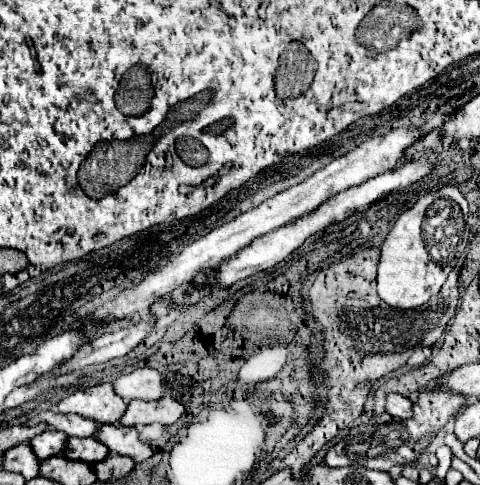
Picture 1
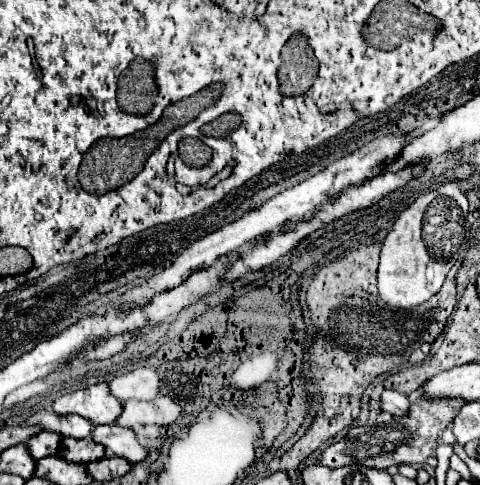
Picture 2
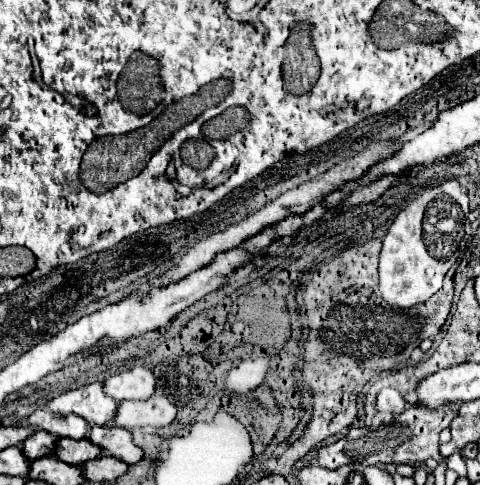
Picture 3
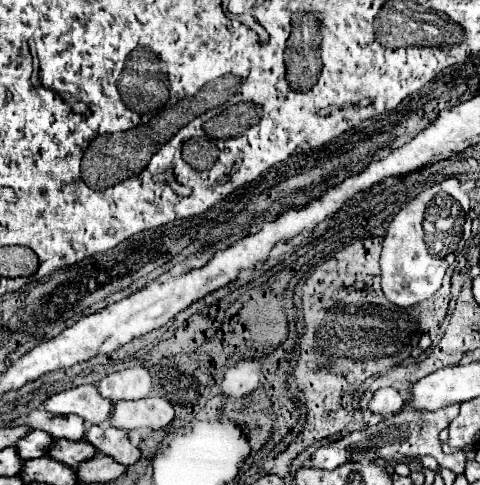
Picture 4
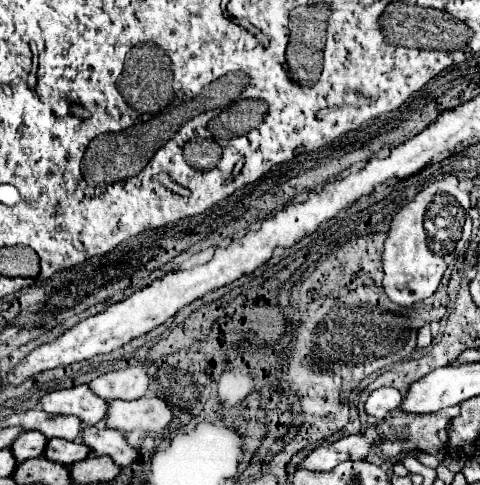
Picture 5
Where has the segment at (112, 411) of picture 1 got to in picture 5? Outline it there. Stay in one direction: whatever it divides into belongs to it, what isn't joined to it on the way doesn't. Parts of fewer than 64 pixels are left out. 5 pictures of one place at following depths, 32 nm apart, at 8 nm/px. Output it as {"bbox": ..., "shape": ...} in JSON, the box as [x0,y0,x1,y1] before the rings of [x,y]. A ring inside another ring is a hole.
{"bbox":[40,386,108,426],"shape":[[[86,386],[48,392],[40,398],[40,406],[48,414],[74,414],[86,426],[94,426],[104,420],[104,412],[108,408],[108,404]]]}

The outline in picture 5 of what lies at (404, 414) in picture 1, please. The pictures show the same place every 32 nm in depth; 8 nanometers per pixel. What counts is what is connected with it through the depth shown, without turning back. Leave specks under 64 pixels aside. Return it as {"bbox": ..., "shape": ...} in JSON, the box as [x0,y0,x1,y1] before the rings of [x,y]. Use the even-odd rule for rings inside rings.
{"bbox":[364,388,402,420],"shape":[[[378,388],[370,392],[364,410],[368,416],[374,416],[376,420],[382,420],[388,412],[396,410],[402,402],[402,394],[396,388]]]}

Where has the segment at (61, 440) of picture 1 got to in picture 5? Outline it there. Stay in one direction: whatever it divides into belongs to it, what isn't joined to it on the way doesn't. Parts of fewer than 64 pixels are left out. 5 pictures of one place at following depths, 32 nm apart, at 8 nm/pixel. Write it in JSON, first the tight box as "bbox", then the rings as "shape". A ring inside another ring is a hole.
{"bbox":[10,430,48,462],"shape":[[[26,430],[26,432],[22,432],[22,434],[14,440],[14,444],[10,446],[10,450],[12,450],[12,456],[16,458],[16,462],[24,462],[24,460],[28,460],[28,458],[38,458],[38,456],[42,456],[46,442],[48,442],[48,440],[44,438],[44,434],[34,432],[34,430]]]}

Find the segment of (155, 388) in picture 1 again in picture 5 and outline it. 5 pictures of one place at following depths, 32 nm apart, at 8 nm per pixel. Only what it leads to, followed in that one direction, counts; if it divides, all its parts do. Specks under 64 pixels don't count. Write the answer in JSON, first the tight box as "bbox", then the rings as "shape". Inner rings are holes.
{"bbox":[88,366,148,400],"shape":[[[144,366],[114,370],[94,378],[88,388],[104,400],[136,400],[148,390],[148,376]]]}

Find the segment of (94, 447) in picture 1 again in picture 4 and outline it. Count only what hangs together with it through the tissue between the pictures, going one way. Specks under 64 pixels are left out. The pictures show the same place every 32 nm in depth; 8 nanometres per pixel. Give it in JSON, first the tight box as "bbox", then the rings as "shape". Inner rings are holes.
{"bbox":[48,440,96,466],"shape":[[[52,440],[50,444],[50,450],[48,450],[48,456],[66,464],[66,466],[76,466],[88,458],[92,458],[96,454],[96,450],[80,440],[80,442],[72,442],[72,440]]]}

